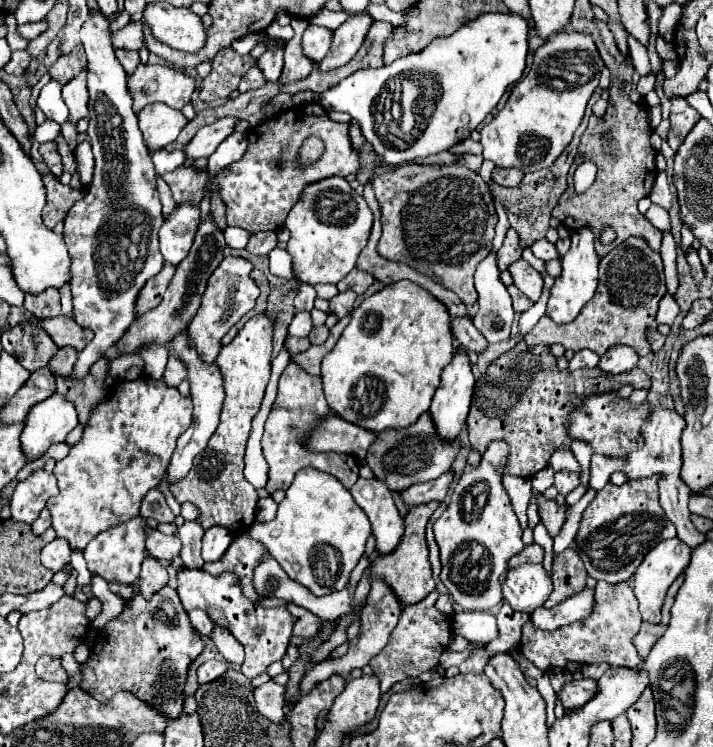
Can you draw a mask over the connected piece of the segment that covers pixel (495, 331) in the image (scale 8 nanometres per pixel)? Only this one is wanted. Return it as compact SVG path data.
M490 252L476 268L474 286L478 292L478 312L472 322L482 332L488 344L510 338L510 326L514 320L512 300L506 286L500 280L496 266L496 252Z

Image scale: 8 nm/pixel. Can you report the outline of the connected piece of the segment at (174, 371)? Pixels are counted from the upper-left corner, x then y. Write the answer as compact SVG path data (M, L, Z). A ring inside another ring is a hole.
M170 354L168 356L168 366L166 366L166 372L164 372L164 380L170 386L178 386L184 378L186 378L186 366L176 356Z

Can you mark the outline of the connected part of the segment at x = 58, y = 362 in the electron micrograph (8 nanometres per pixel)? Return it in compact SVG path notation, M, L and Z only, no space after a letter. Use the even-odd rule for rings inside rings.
M64 346L52 356L48 366L58 374L70 374L74 370L76 360L78 360L78 352L72 346Z

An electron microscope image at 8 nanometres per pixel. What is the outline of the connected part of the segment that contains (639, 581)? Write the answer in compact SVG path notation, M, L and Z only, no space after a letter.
M670 538L670 540L660 542L658 546L654 546L644 556L642 564L636 568L636 574L632 578L634 594L636 594L636 598L640 602L640 614L642 614L644 622L650 622L650 624L658 624L660 622L660 608L664 604L666 590L676 580L676 576L680 572L684 572L688 562L690 562L690 548L686 548L686 544L682 544L678 538Z

